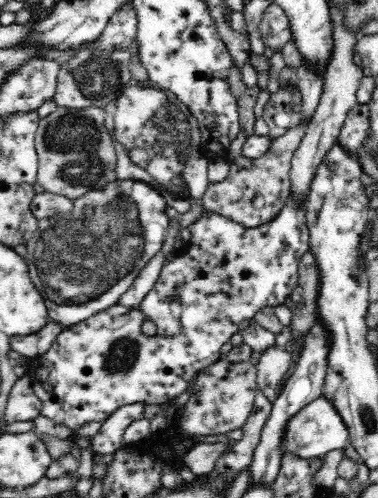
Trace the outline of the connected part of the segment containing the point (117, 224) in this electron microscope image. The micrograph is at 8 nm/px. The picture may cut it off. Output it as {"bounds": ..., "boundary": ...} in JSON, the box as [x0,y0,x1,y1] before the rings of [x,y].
{"bounds":[23,179,171,328],"boundary":[[[116,179],[103,189],[75,198],[72,212],[39,219],[32,240],[24,244],[26,256],[23,260],[27,262],[29,276],[45,302],[49,321],[68,328],[115,306],[142,268],[162,250],[166,237],[170,236],[171,220],[166,215],[166,206],[158,189],[147,182]]]}

